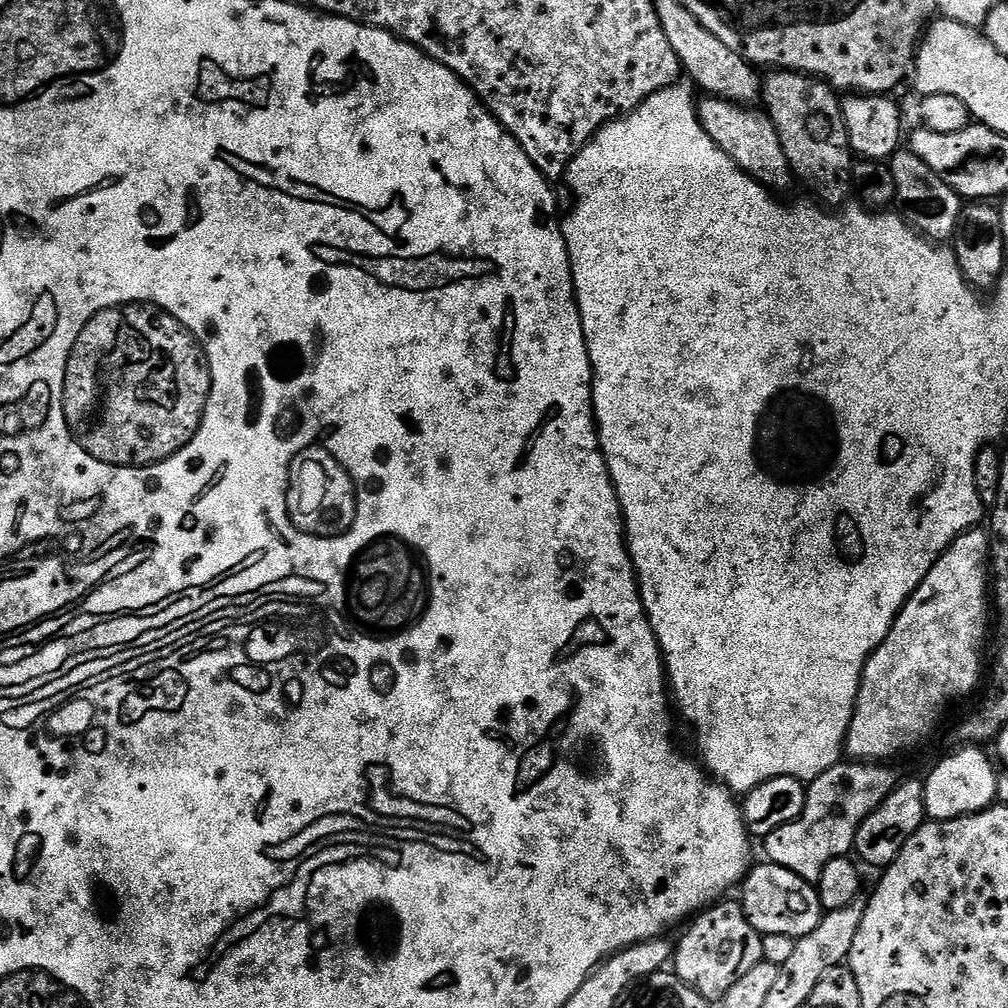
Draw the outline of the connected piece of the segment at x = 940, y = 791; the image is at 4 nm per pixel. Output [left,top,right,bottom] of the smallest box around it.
[924,746,998,820]

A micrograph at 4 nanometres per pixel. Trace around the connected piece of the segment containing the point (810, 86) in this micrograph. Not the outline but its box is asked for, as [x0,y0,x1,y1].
[762,70,854,205]

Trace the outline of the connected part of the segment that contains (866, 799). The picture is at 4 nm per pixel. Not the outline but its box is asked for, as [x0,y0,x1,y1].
[763,762,898,885]

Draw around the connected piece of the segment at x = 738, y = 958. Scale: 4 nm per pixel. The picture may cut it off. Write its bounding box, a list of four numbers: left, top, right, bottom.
[674,898,764,1000]

